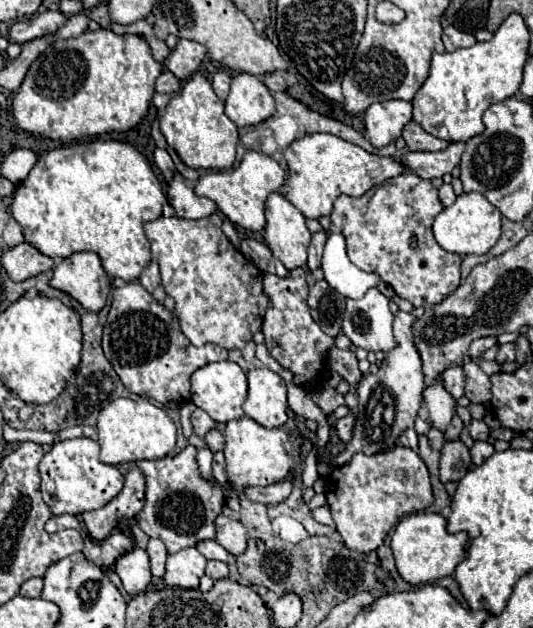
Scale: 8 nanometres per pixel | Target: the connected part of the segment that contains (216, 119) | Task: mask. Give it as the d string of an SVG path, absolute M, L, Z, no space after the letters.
M200 72L186 80L184 86L170 98L166 112L160 118L160 132L176 150L180 160L190 168L230 170L234 164L238 128L224 114L224 102L214 94L210 82Z

